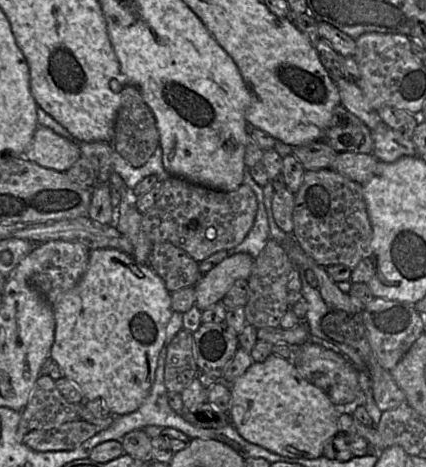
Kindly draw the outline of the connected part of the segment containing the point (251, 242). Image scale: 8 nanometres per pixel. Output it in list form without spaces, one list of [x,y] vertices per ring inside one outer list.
[[[244,169],[243,183],[249,185],[253,190],[257,200],[257,212],[254,224],[244,240],[236,247],[227,251],[227,257],[238,253],[246,253],[254,259],[259,255],[270,239],[270,230],[267,220],[267,214],[263,203],[263,188],[261,188],[251,177],[250,170]]]

